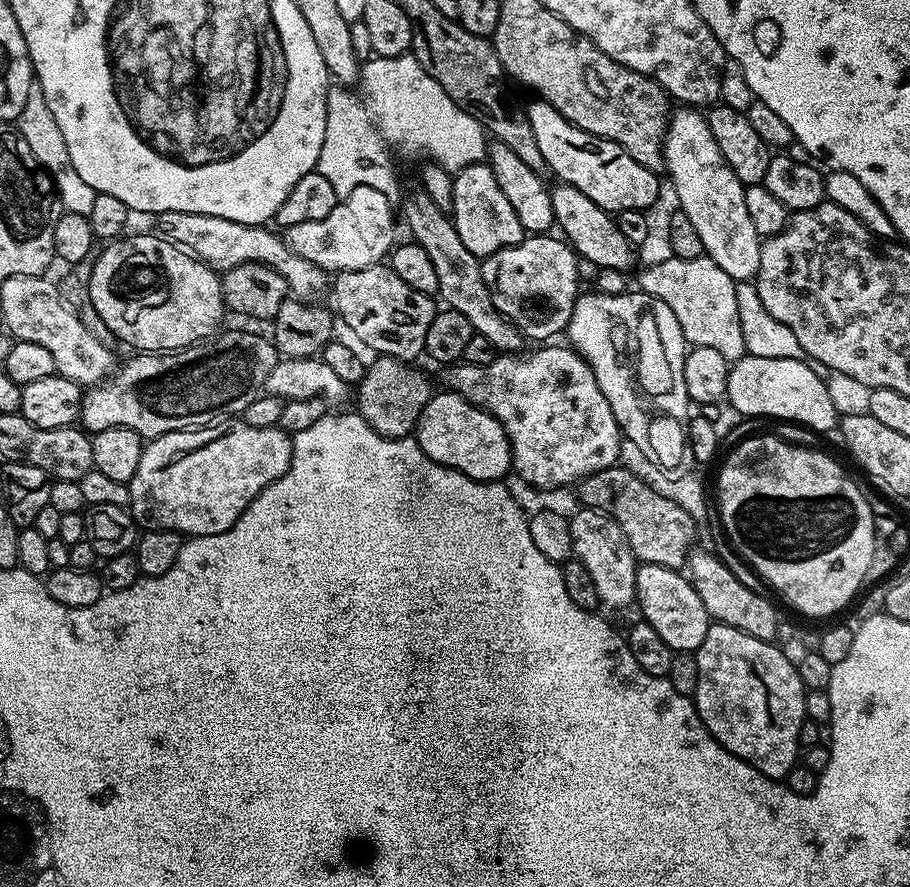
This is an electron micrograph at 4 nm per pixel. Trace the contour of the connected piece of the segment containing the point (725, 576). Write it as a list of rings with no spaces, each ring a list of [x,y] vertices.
[[[693,551],[686,565],[687,575],[692,581],[702,606],[706,606],[709,617],[715,623],[734,626],[742,634],[750,634],[759,640],[774,641],[781,617],[776,616],[776,608],[760,592],[755,592],[748,584],[743,584],[712,552]]]

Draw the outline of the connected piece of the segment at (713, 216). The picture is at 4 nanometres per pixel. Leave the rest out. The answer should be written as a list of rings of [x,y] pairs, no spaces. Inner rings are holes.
[[[692,106],[677,109],[677,112],[675,109],[671,113],[668,132],[664,136],[664,168],[668,172],[670,185],[677,191],[680,211],[690,218],[694,230],[698,230],[705,256],[717,263],[734,281],[751,281],[758,274],[762,238],[758,230],[754,230],[750,214],[746,214],[746,186],[734,174],[734,170],[730,170],[726,158],[722,158],[722,150],[718,150],[718,142],[714,142],[714,134],[710,134],[707,115]]]

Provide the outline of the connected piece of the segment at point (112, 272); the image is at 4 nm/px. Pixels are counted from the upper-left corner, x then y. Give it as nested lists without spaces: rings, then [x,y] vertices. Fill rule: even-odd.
[[[159,234],[148,236],[124,236],[122,242],[103,245],[100,258],[93,259],[92,277],[89,280],[89,296],[92,308],[101,316],[120,344],[129,344],[144,354],[175,352],[177,348],[189,348],[221,331],[222,309],[221,277],[206,268],[200,260],[193,260],[188,253],[164,241]]]

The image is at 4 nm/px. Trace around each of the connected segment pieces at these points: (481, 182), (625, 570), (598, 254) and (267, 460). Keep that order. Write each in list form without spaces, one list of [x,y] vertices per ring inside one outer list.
[[[487,162],[471,164],[455,173],[452,185],[454,198],[450,219],[458,230],[458,238],[462,238],[470,254],[483,258],[526,239],[522,222],[518,222],[518,214],[514,214],[506,194],[502,194],[502,186],[498,186],[498,178],[494,178],[494,170]]]
[[[581,507],[572,519],[569,519],[568,524],[570,534],[572,535],[572,551],[575,559],[580,560],[582,566],[590,574],[590,582],[598,590],[598,598],[601,605],[605,609],[607,607],[624,608],[628,603],[631,605],[636,599],[636,569],[638,567],[638,561],[634,553],[630,550],[630,546],[626,542],[626,538],[622,534],[620,527],[604,512],[599,512],[597,508],[586,507]]]
[[[560,182],[551,189],[552,205],[554,206],[555,227],[561,228],[563,239],[572,245],[572,251],[577,253],[581,261],[589,260],[596,264],[597,269],[609,268],[622,273],[629,271],[628,267],[635,262],[633,245],[622,238],[622,230],[618,230],[615,219],[609,213],[603,212],[582,190]]]
[[[242,418],[229,419],[227,424],[228,432],[219,432],[219,427],[216,426],[205,426],[203,428],[193,428],[186,432],[167,432],[161,436],[149,439],[145,443],[142,450],[142,459],[138,462],[138,470],[134,470],[134,478],[128,484],[127,503],[132,519],[136,521],[141,529],[151,530],[157,528],[158,530],[170,530],[171,532],[180,533],[181,537],[184,538],[222,534],[226,530],[230,530],[234,526],[234,522],[238,522],[238,518],[250,506],[250,502],[254,502],[254,498],[258,498],[258,494],[262,490],[266,490],[266,486],[270,486],[270,482],[282,478],[282,474],[286,474],[286,470],[290,466],[290,458],[292,457],[292,436],[289,433],[279,426],[275,428],[250,426]]]

